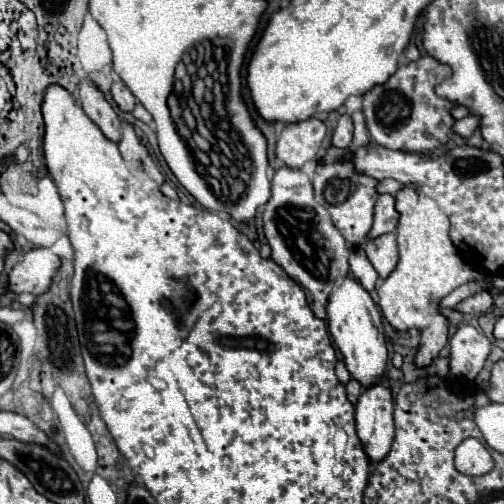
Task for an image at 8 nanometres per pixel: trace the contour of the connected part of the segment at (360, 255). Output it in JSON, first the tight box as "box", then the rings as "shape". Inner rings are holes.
{"box":[349,246,377,292],"shape":[[[353,246],[351,254],[349,254],[349,266],[353,276],[363,284],[363,288],[367,288],[369,292],[375,288],[377,284],[377,272],[373,268],[373,264],[369,262],[365,250],[361,246]]]}

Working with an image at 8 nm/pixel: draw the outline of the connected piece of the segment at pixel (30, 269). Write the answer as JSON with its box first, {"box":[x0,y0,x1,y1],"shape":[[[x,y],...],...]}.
{"box":[9,248,61,294],"shape":[[[31,248],[9,272],[9,288],[15,294],[45,294],[59,266],[61,258],[55,256],[49,248]]]}

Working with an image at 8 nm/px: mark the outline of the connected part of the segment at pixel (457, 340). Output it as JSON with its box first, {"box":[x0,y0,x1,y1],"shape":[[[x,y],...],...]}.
{"box":[451,326,491,380],"shape":[[[459,326],[451,338],[451,376],[463,376],[473,380],[483,368],[491,350],[491,342],[485,334],[473,326]]]}

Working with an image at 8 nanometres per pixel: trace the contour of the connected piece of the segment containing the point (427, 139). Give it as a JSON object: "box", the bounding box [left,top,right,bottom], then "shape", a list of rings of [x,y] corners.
{"box":[363,54,455,152],"shape":[[[425,54],[415,62],[401,64],[385,84],[377,84],[365,92],[363,114],[371,138],[379,146],[403,152],[431,152],[439,146],[445,146],[455,124],[455,118],[451,116],[451,108],[455,108],[455,104],[437,96],[435,86],[449,76],[451,68],[447,64],[441,64]]]}

